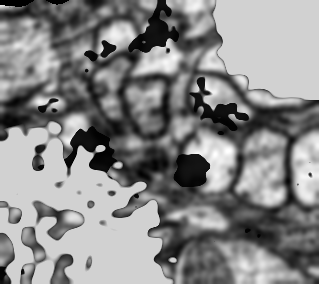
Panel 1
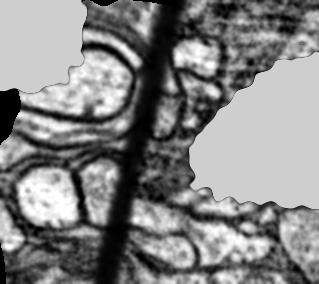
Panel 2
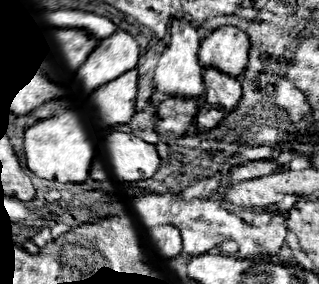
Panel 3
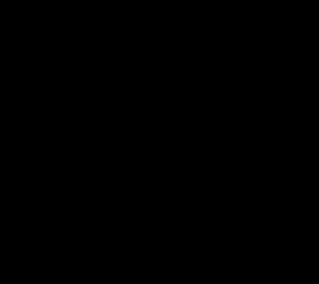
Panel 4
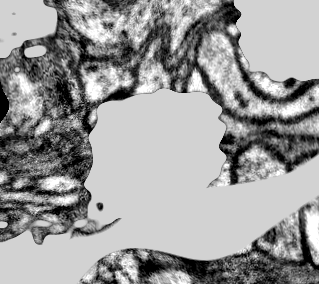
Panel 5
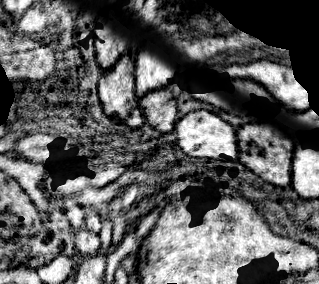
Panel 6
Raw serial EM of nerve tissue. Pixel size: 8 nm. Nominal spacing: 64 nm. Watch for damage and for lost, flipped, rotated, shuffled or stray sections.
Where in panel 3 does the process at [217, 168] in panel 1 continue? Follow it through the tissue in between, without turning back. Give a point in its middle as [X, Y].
[127, 156]

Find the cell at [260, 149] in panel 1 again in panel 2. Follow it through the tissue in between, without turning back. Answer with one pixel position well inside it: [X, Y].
[103, 184]

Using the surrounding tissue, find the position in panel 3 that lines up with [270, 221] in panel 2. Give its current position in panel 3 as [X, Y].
[281, 212]

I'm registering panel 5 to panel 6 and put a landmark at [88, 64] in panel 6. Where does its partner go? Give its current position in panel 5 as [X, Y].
[72, 109]

